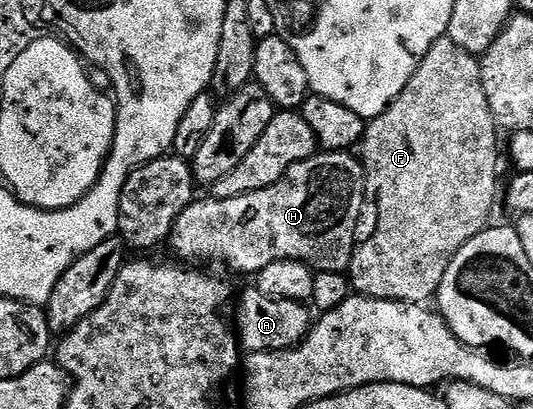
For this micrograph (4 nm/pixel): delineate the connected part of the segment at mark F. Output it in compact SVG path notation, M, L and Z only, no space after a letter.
M444 36L441 40L437 40L437 44L433 44L429 48L429 52L425 52L417 72L413 72L409 84L405 84L405 88L399 93L397 100L393 100L393 104L389 104L389 108L385 108L385 112L381 112L375 118L370 119L367 122L367 130L363 134L361 143L363 177L370 193L371 190L375 193L376 214L375 231L364 242L362 239L356 245L351 257L349 277L352 291L356 295L412 304L430 303L430 298L432 301L438 295L439 285L441 280L445 280L445 272L449 268L453 256L457 256L457 252L461 252L461 248L466 242L473 240L473 236L477 236L483 230L488 229L489 223L492 221L490 218L491 209L495 206L495 193L498 190L500 193L501 190L501 182L499 186L499 138L495 133L497 133L495 117L489 108L489 100L485 100L485 88L481 84L479 58L469 53L465 48L457 48L457 44L453 44L453 40L449 37Z

